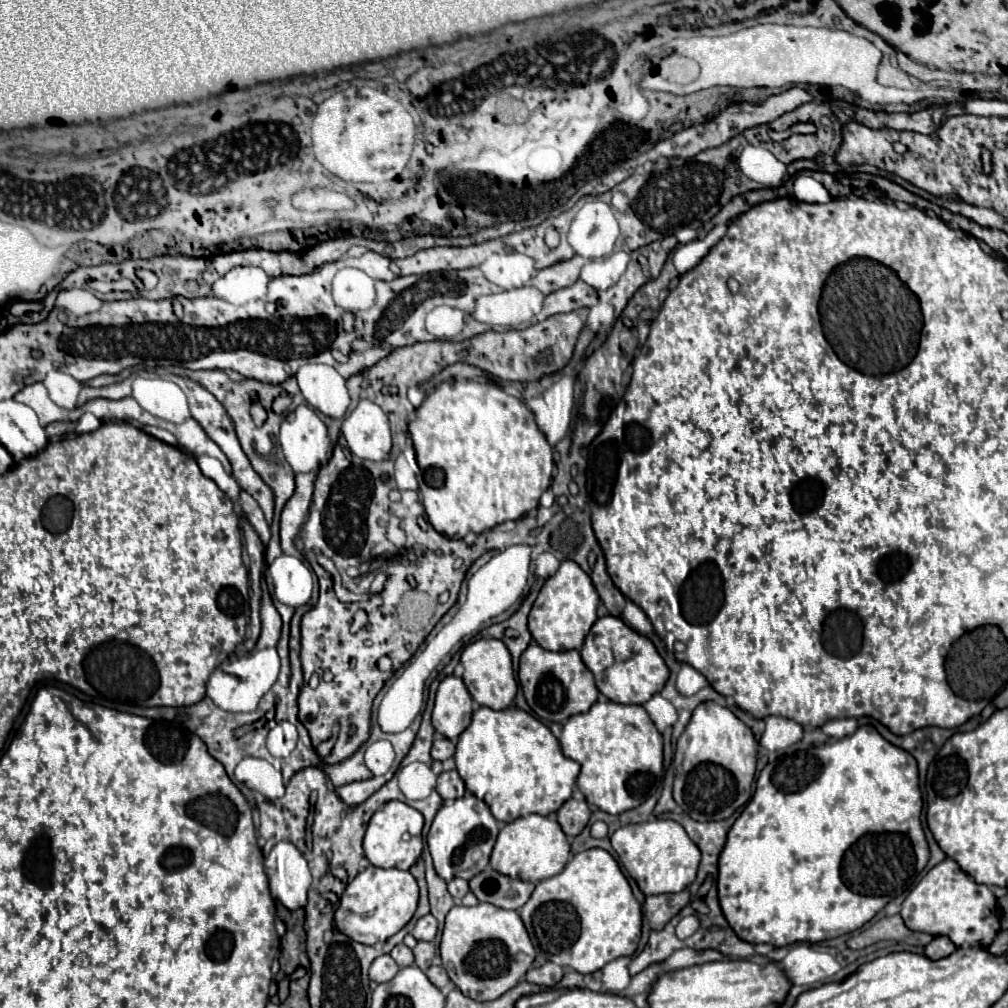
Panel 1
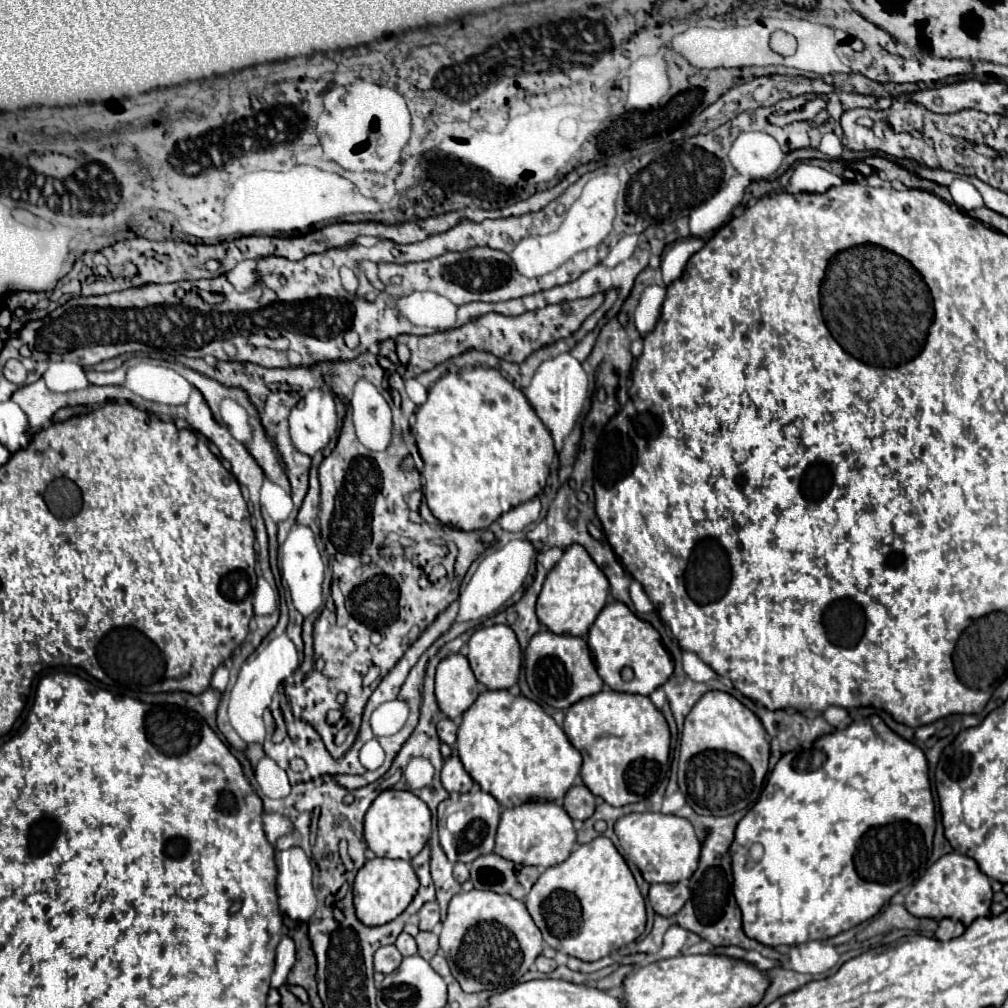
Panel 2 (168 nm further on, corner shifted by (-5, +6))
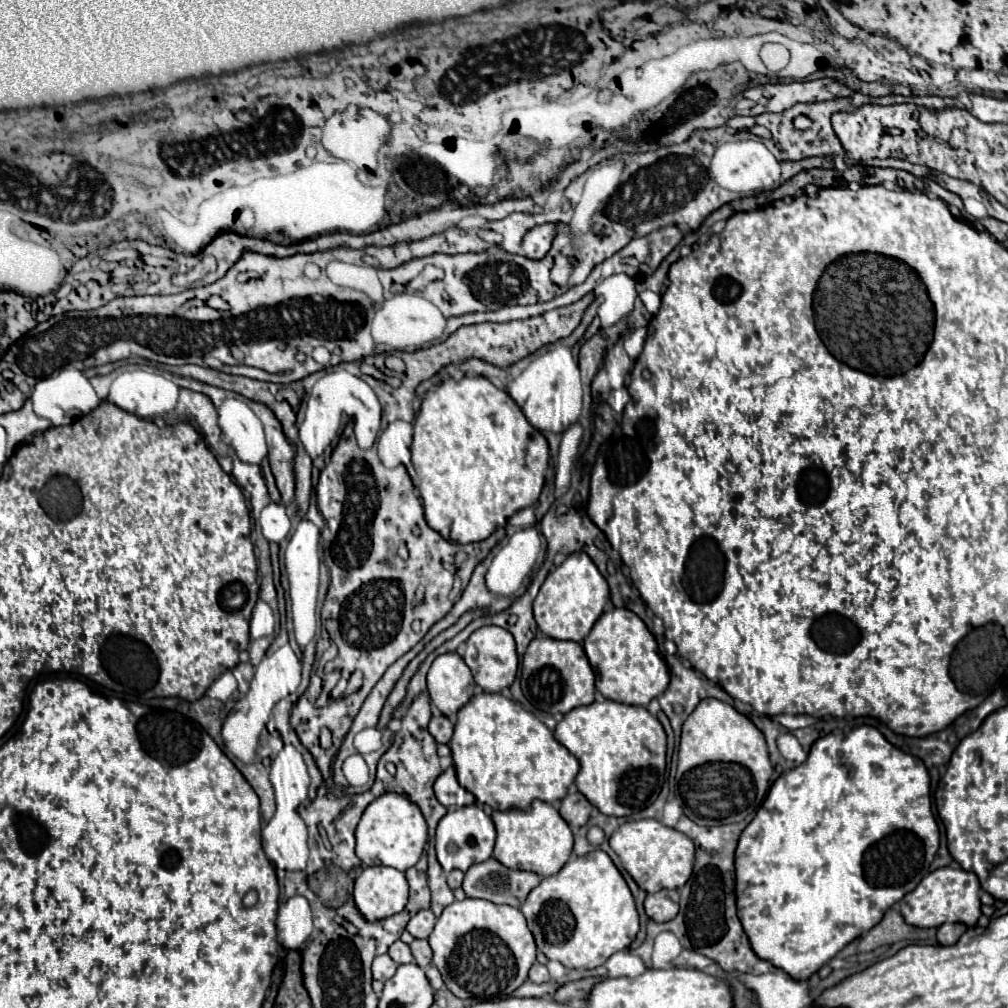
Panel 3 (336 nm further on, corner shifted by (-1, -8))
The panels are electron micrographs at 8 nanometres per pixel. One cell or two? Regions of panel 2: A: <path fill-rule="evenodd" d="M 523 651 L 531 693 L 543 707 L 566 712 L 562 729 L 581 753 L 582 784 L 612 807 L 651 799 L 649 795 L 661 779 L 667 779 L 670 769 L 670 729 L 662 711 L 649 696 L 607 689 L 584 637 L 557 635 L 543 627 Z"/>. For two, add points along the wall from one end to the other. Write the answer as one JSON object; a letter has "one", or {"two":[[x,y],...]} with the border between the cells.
{"A":{"two":[[605,688],[595,694],[577,700],[566,712]]}}

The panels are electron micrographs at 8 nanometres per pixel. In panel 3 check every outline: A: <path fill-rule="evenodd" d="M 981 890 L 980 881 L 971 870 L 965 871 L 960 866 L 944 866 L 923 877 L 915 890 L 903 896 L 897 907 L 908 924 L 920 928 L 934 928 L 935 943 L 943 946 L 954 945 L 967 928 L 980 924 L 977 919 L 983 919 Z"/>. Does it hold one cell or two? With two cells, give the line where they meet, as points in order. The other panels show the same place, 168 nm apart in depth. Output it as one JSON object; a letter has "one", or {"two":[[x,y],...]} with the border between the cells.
{"A":{"two":[[968,927],[963,922],[943,922],[935,929]]}}

